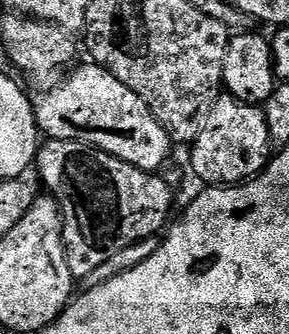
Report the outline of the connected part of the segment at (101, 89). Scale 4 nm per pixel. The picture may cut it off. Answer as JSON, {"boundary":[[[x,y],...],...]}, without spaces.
{"boundary":[[[78,64],[62,85],[36,98],[38,130],[46,138],[81,141],[123,159],[123,163],[131,163],[140,169],[161,171],[169,152],[175,148],[169,132],[157,122],[147,103],[143,103],[143,99],[139,99],[131,87],[119,83],[119,79],[115,79],[115,75],[101,65],[88,64]]]}

